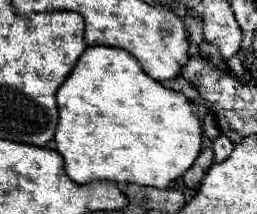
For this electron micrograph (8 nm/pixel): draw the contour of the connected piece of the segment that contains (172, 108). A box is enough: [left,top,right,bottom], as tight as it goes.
[54,47,202,189]

